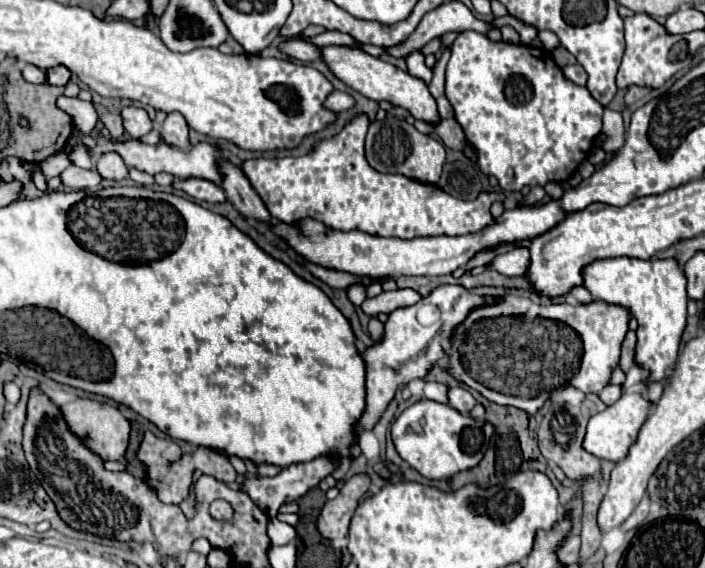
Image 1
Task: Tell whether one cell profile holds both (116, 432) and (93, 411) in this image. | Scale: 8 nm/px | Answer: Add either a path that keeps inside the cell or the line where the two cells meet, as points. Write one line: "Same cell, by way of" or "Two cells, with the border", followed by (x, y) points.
Same cell, by way of (101, 427)

